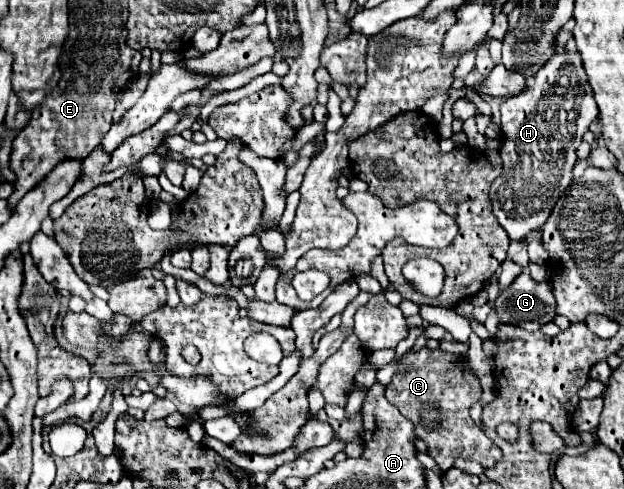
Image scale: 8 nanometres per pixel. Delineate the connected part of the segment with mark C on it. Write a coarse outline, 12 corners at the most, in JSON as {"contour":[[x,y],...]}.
{"contour":[[407,351],[385,397],[443,473],[501,451],[469,415],[465,357]]}

